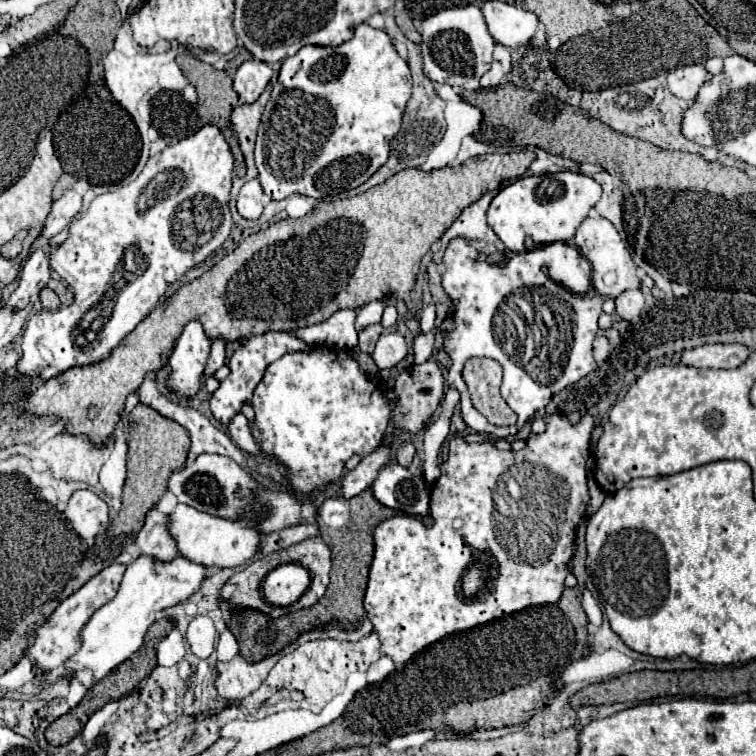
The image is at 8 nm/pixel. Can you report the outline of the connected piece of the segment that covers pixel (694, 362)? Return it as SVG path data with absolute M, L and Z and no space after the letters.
M710 343L700 345L694 349L688 349L682 353L680 363L688 367L710 367L710 369L734 369L744 363L744 359L750 357L750 349L740 343Z

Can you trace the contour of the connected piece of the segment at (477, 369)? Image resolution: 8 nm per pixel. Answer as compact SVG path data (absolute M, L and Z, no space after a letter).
M470 359L464 367L464 379L474 407L494 425L516 423L516 413L500 395L502 367L494 359Z

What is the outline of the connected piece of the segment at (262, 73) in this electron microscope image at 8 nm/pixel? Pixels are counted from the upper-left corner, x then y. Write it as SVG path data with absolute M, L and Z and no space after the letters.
M252 59L238 67L238 71L234 75L234 91L246 103L254 103L262 95L262 91L266 89L270 79L272 79L270 65Z

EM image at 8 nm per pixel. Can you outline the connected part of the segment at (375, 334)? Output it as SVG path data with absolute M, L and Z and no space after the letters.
M376 323L372 327L366 327L364 331L360 331L358 333L358 345L360 345L360 349L366 351L366 353L372 353L378 337L382 335L382 331L384 331L384 327L380 323Z

